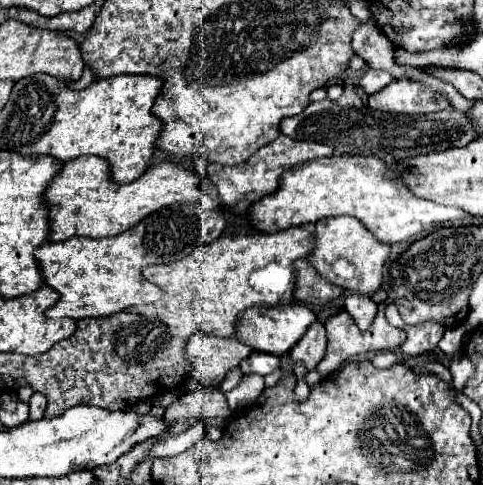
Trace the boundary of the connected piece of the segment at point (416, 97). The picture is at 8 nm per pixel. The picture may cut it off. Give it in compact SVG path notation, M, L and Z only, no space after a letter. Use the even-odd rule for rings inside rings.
M400 78L394 80L392 86L372 94L368 98L368 106L390 114L426 114L444 110L450 106L450 102L414 80Z

